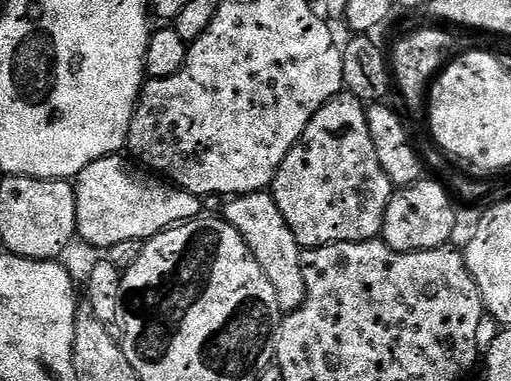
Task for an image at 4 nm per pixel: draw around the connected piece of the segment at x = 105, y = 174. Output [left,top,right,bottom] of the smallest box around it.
[74,154,204,249]

